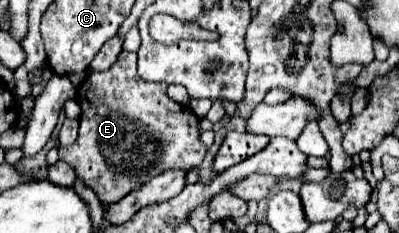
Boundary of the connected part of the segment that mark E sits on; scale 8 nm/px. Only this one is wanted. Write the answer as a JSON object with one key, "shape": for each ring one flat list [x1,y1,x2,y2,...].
{"shape":[[121,51,119,59,107,71,89,73,87,79,77,87,77,103,81,105,79,137,73,145,59,147,59,157,75,169,77,177,97,193,103,205,123,199,127,193,139,189,143,183,163,171,181,169,189,173,205,157,207,147,199,139,201,119,187,105,181,105,167,95,167,83,149,83,139,79,135,53]]}

